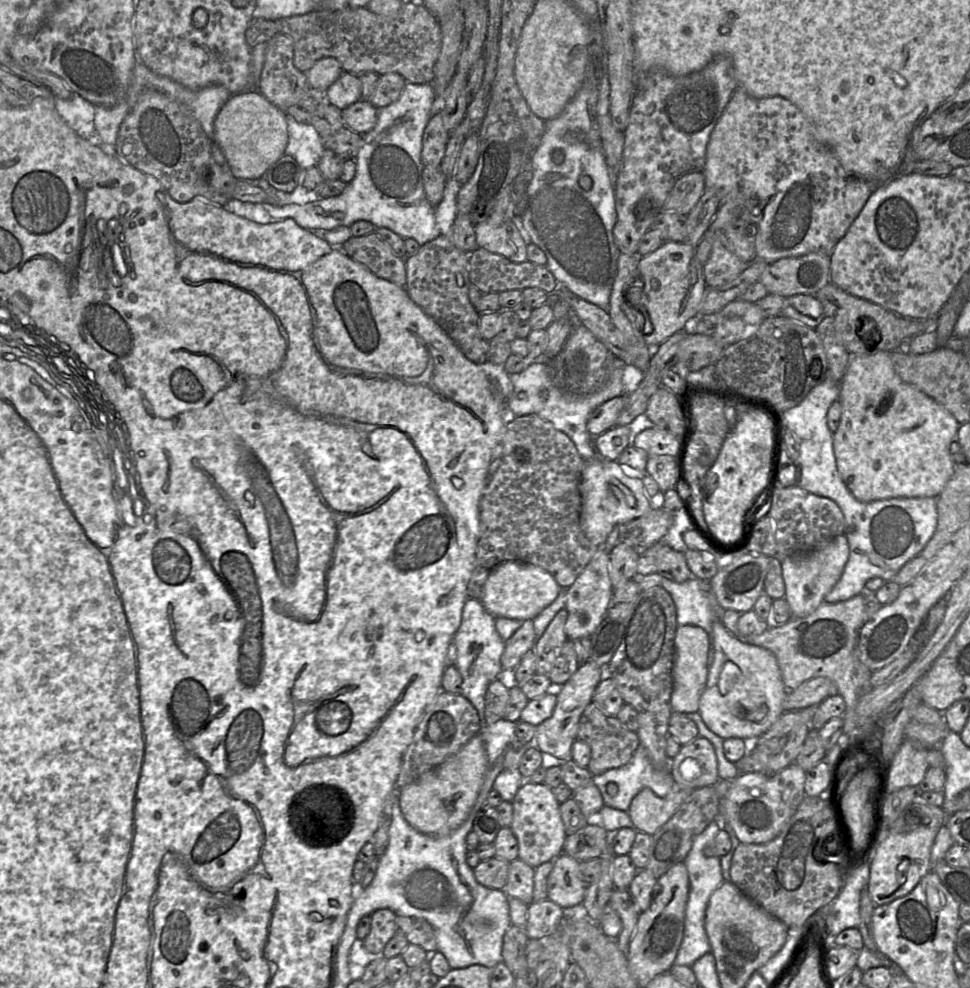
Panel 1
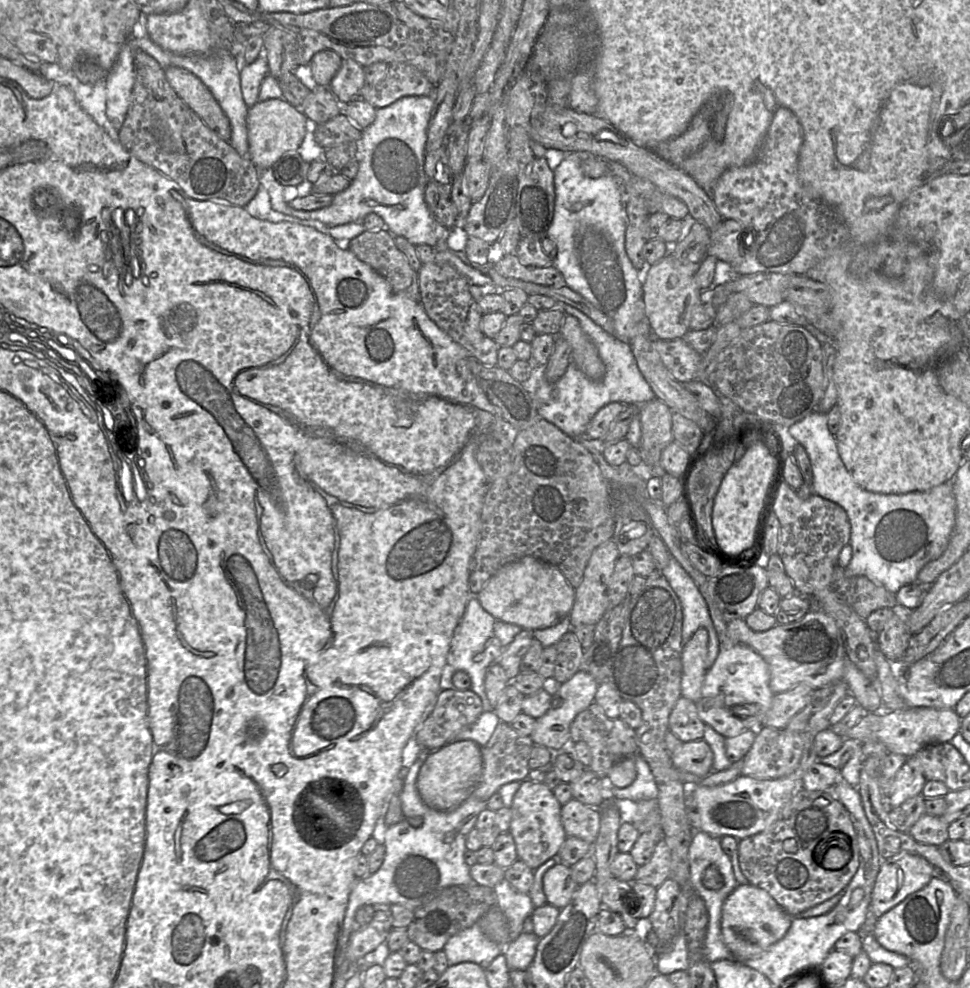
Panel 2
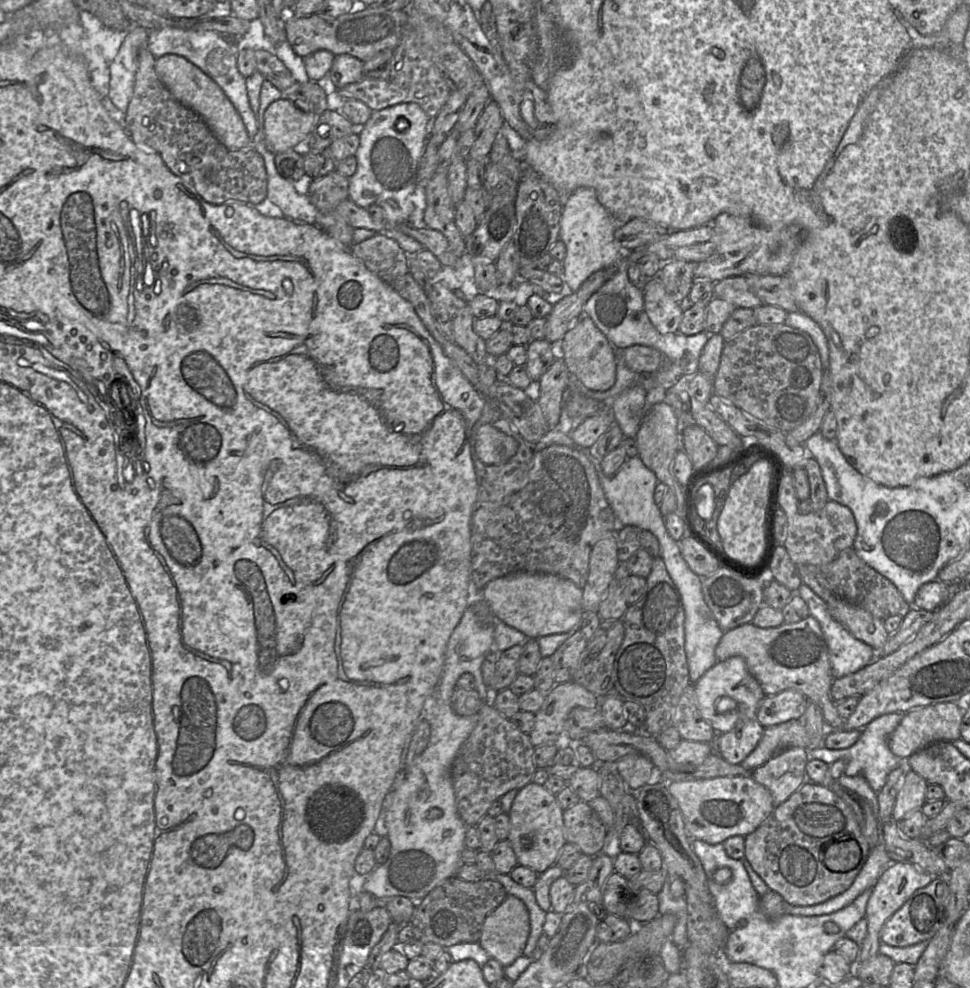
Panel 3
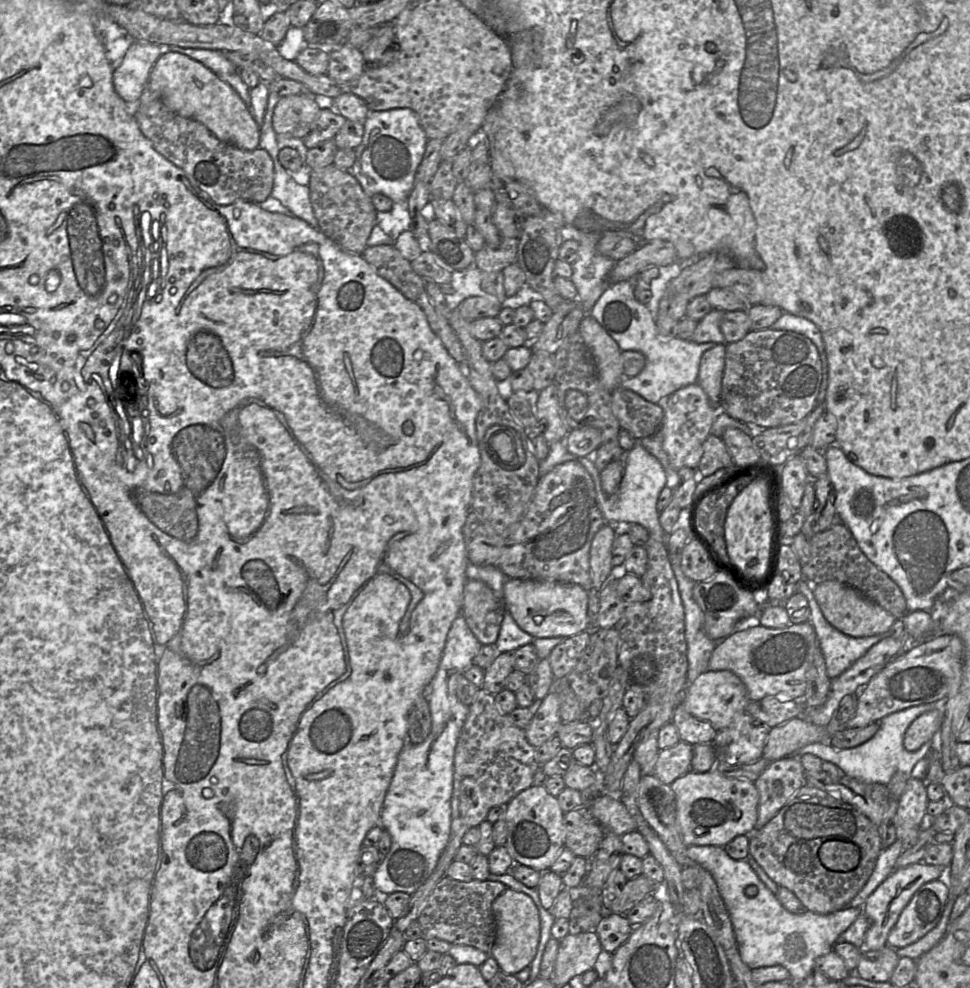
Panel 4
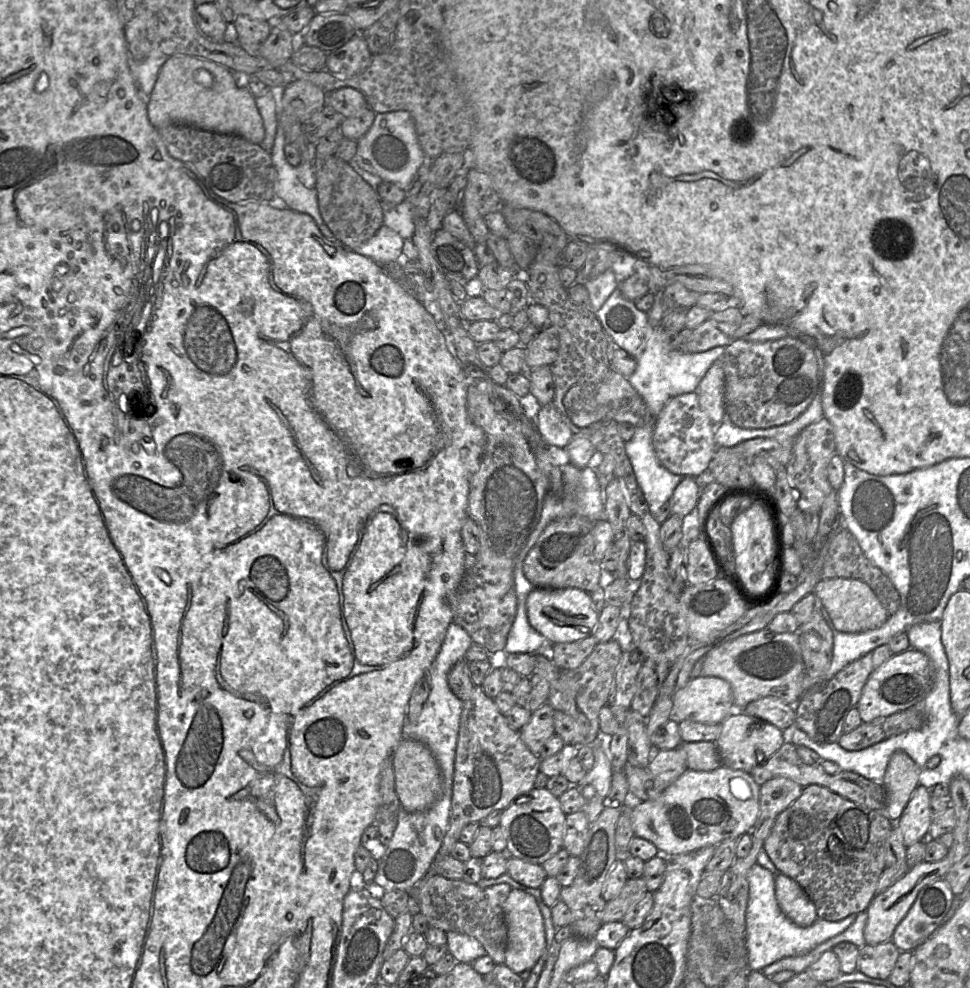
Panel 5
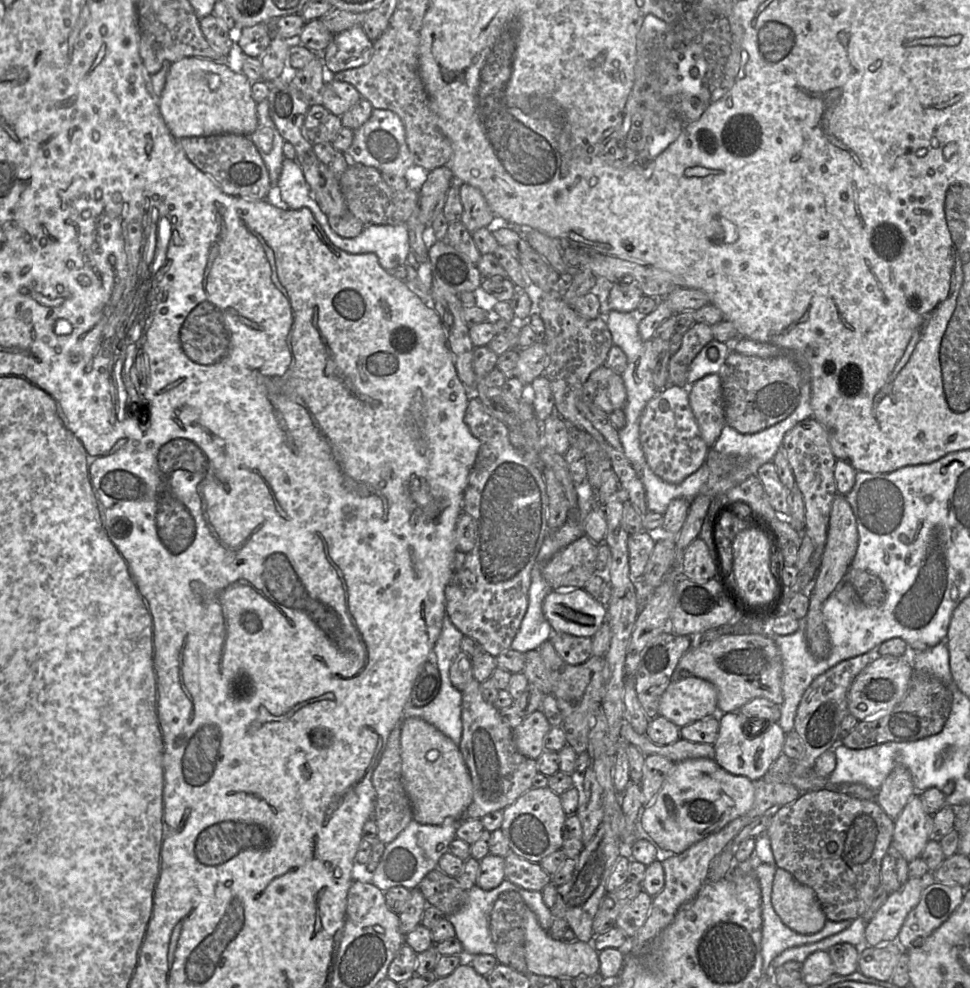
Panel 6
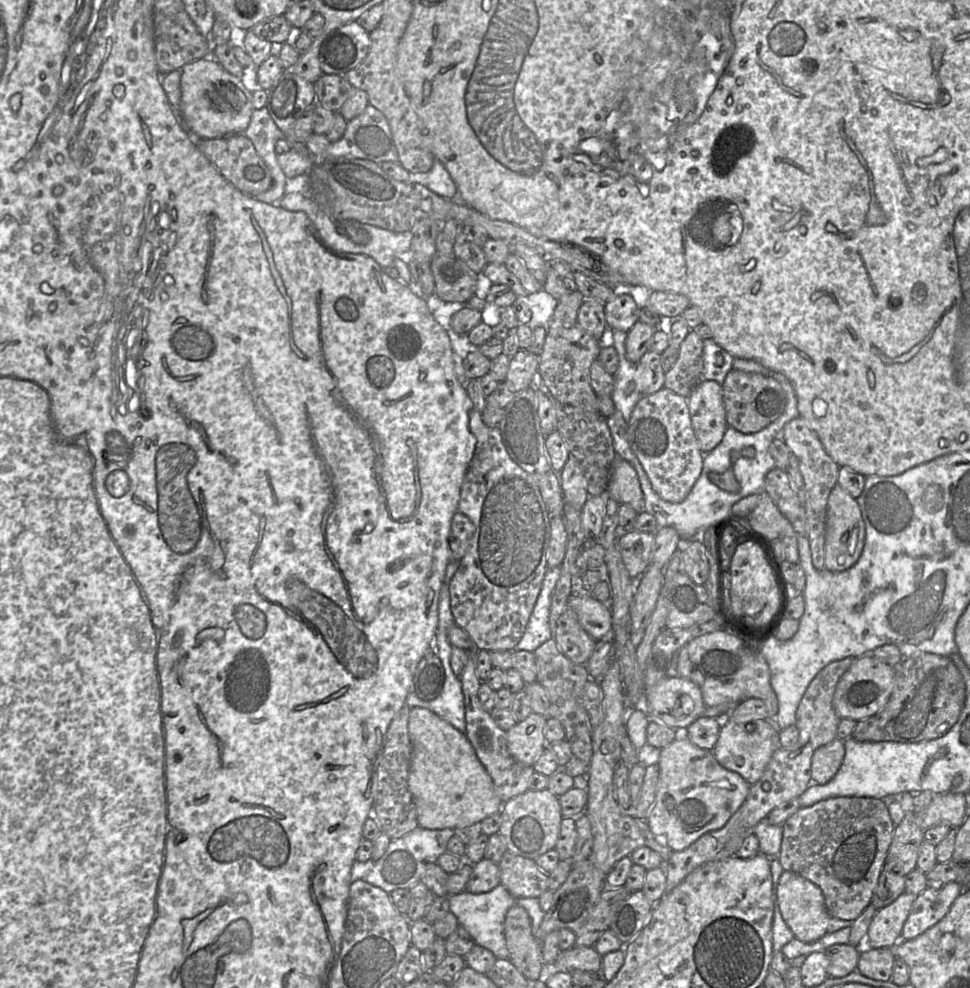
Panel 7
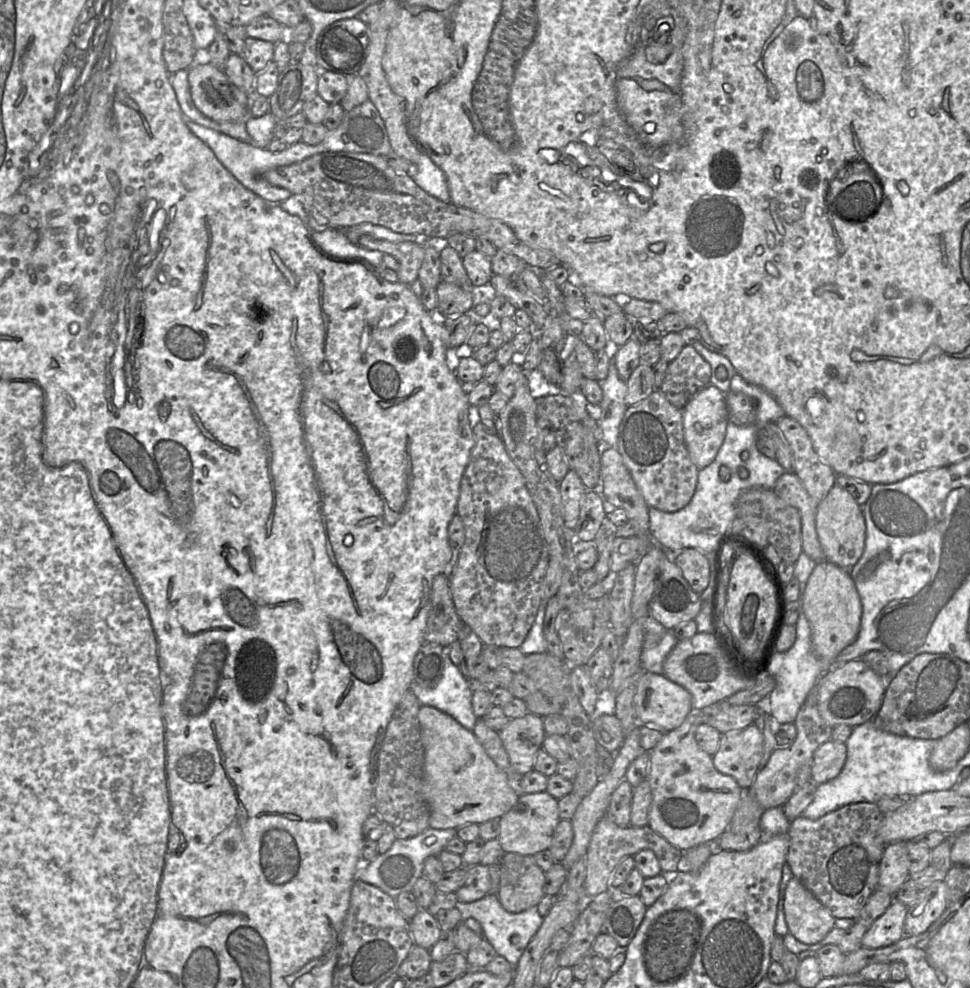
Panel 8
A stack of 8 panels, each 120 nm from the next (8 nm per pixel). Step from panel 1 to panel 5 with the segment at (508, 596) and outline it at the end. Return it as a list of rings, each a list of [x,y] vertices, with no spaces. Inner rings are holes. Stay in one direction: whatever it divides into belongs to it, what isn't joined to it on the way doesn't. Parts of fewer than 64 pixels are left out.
[[[535,587],[527,596],[526,609],[530,625],[551,644],[574,642],[593,635],[599,619],[589,592],[579,588]]]

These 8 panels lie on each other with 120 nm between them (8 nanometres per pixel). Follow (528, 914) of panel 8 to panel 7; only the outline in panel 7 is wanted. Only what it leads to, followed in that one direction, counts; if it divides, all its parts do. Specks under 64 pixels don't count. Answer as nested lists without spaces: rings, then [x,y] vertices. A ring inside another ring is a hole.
[[[502,884],[484,893],[470,893],[464,890],[458,894],[448,896],[448,899],[449,911],[457,917],[459,925],[463,926],[470,933],[475,945],[489,949],[497,959],[509,958],[504,935],[504,922],[509,908],[513,905],[518,905],[528,912],[531,918],[532,932],[535,936],[538,935],[538,930],[545,916],[545,912],[540,906],[539,898],[526,897],[516,899]]]

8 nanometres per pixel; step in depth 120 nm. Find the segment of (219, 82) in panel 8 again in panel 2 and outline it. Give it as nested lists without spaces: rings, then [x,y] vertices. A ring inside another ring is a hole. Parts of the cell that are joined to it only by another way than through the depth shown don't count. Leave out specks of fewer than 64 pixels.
[[[170,66],[164,69],[164,73],[184,103],[219,137],[230,143],[229,119],[205,84],[184,68]]]

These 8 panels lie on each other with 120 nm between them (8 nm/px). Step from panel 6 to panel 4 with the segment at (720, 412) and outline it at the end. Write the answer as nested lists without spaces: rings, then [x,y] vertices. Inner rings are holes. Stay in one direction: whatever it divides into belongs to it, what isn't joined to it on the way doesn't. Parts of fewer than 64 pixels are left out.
[[[716,344],[705,351],[700,360],[697,383],[714,406],[719,406],[721,400],[726,344]]]

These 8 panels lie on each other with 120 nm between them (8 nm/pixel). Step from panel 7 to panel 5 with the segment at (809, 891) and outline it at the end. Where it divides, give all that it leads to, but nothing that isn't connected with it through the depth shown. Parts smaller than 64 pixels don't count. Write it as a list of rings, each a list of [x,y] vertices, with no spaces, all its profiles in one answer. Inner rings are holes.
[[[779,872],[775,875],[775,896],[783,914],[795,925],[807,927],[818,919],[815,905],[802,887]]]

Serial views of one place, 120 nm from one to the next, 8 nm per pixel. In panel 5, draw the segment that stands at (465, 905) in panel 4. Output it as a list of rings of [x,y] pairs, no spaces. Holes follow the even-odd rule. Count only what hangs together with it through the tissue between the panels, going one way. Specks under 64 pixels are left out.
[[[439,874],[424,876],[419,885],[418,907],[430,927],[444,932],[457,932],[476,938],[487,955],[496,964],[504,964],[508,942],[508,929],[504,917],[503,903],[513,887],[507,883],[480,887],[463,879],[448,879]]]

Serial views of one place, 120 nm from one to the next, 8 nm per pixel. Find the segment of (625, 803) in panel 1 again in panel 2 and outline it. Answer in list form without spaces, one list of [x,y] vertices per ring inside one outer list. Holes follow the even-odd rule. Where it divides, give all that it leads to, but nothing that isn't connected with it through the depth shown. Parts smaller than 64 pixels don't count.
[[[639,754],[633,759],[637,771],[634,782],[625,788],[608,785],[608,794],[613,800],[629,799],[636,803],[640,800],[658,799],[658,787],[648,763]]]

